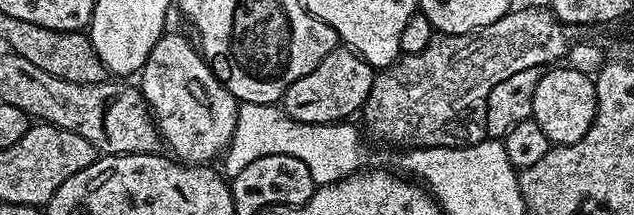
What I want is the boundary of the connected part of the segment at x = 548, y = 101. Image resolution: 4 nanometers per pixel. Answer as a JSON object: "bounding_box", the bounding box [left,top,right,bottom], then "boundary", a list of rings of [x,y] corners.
{"bounding_box":[531,65,596,147],"boundary":[[[567,65],[545,70],[534,92],[531,118],[541,126],[552,145],[569,147],[574,141],[582,141],[596,120],[596,84],[593,76],[578,73],[578,69]]]}

